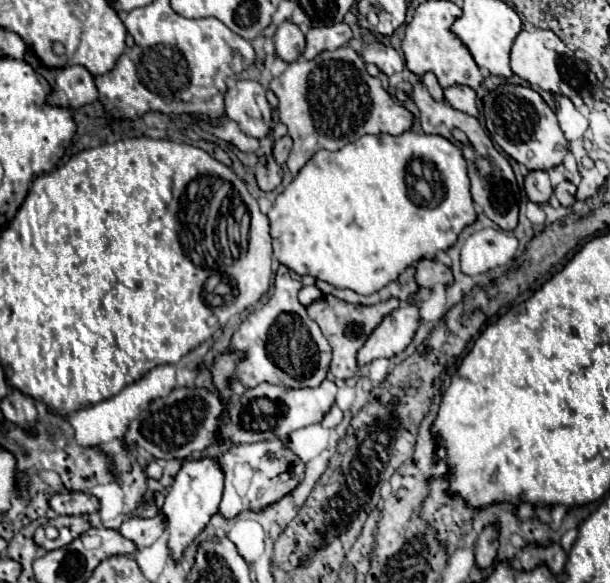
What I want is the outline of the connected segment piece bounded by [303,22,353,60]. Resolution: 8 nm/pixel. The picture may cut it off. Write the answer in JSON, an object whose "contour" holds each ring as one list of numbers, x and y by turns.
{"contour":[[345,22,323,26,323,28,309,28,307,32,307,46,303,56,307,60,313,60,323,50,335,50,345,46,351,40,351,28]]}

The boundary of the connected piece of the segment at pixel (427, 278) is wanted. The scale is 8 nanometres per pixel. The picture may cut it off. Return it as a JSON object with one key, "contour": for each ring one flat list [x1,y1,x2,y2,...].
{"contour":[[423,258,417,262,415,266,415,282,419,286,425,286,425,288,431,288,433,284,441,282,441,284,449,284,453,280,453,274,451,270,441,264,439,260,429,260,429,258]]}

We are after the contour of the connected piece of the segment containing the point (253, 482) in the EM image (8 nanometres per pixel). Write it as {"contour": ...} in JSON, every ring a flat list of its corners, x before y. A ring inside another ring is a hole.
{"contour":[[279,438,255,444,231,444,219,458,225,472,225,490,221,500,221,514,225,518,233,518,243,510,263,510,289,494,301,482,305,464,291,450,285,450,283,444,285,440],[267,452,273,452,275,458,269,458]]}

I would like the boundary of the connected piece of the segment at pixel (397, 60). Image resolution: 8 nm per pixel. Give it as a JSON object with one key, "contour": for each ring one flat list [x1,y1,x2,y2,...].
{"contour":[[371,42,363,48,363,58,365,62,373,62,379,66,381,72,385,72,387,76,401,72,405,68,403,58,399,56,399,52,393,46,385,46,381,42]]}

